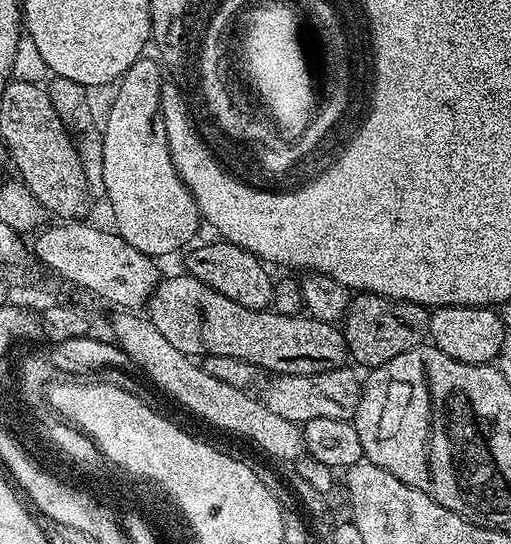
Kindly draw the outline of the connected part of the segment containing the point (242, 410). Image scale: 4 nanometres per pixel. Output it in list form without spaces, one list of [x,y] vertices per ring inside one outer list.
[[[115,312],[111,318],[110,337],[116,346],[119,346],[130,357],[136,367],[143,369],[143,374],[159,390],[164,390],[175,402],[180,402],[191,414],[196,414],[203,422],[208,422],[211,426],[216,426],[219,430],[228,430],[231,434],[236,434],[239,438],[248,438],[255,446],[260,446],[267,454],[272,454],[275,458],[291,458],[295,460],[304,453],[303,432],[300,423],[285,420],[285,416],[277,416],[267,407],[264,401],[250,398],[247,390],[233,388],[233,384],[225,384],[225,380],[217,380],[217,376],[209,376],[209,372],[203,370],[202,365],[194,357],[182,354],[169,344],[165,337],[157,332],[147,316],[138,318],[135,312]]]

